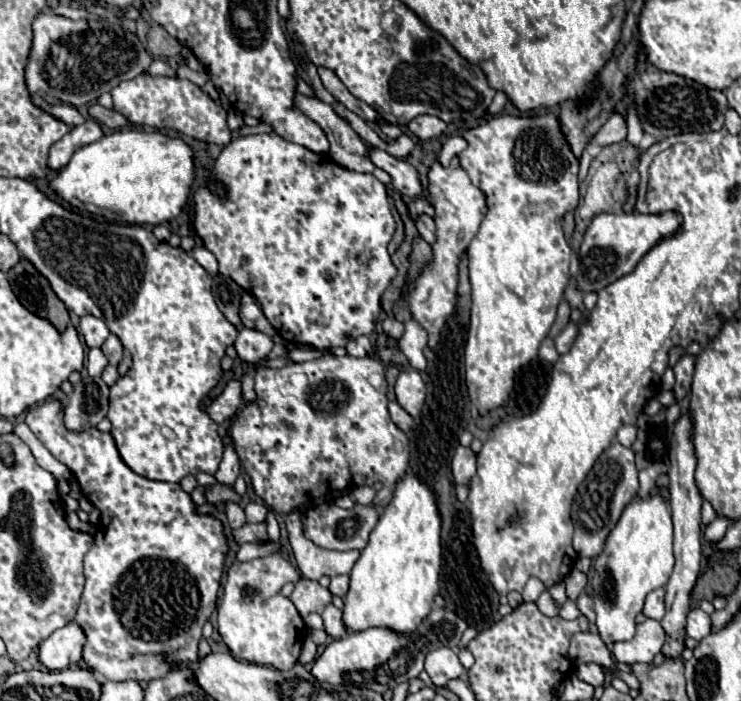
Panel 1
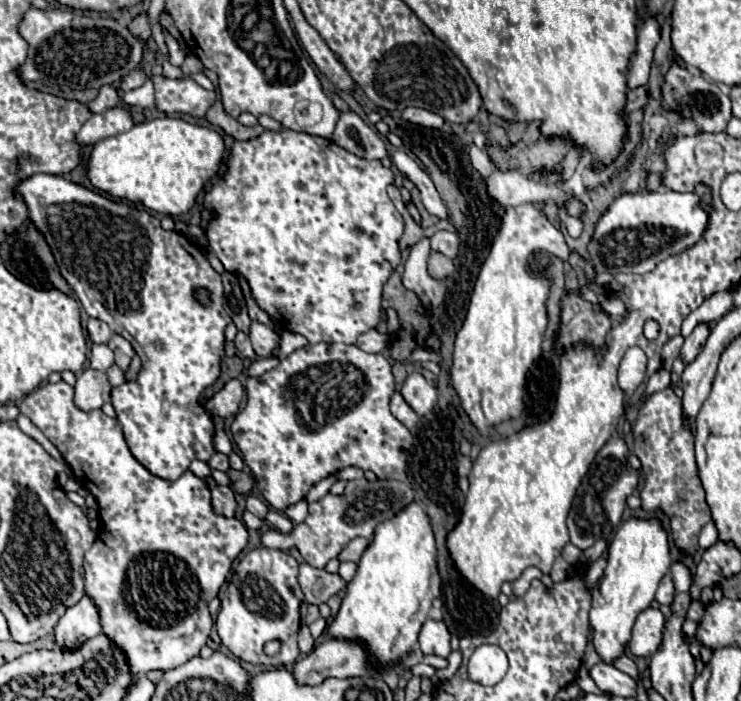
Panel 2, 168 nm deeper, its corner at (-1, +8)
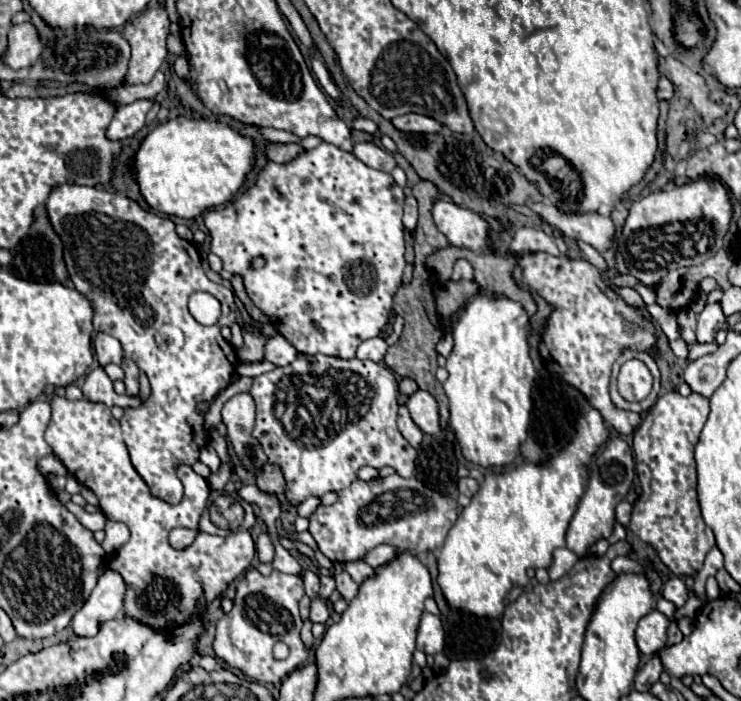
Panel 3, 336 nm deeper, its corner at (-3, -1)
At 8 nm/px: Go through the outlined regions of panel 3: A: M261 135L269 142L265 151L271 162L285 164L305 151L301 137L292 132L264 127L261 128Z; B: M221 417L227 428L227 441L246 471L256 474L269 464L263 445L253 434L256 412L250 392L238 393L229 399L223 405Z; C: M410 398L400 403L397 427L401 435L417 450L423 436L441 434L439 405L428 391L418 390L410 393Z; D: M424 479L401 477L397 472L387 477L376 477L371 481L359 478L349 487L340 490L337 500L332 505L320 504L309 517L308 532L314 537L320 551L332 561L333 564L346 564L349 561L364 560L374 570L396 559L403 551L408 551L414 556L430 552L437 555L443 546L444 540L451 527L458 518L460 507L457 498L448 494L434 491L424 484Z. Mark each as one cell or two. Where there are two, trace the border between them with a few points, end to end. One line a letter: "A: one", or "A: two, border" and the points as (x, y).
A: two, border (269, 143), (296, 142), (300, 144)
B: one
C: two, border (404, 402), (404, 406), (411, 419), (425, 433)
D: two, border (401, 551), (391, 544), (378, 544), (363, 559)

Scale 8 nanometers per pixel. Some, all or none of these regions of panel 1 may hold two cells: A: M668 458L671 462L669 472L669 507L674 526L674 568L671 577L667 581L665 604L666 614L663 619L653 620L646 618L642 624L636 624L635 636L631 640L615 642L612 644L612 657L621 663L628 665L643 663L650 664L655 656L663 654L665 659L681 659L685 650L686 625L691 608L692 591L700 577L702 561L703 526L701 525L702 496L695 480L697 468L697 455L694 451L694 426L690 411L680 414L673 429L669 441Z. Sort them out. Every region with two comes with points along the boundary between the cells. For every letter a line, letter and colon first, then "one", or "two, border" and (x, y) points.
A: two, border (660, 621), (660, 626), (665, 634), (660, 652)

